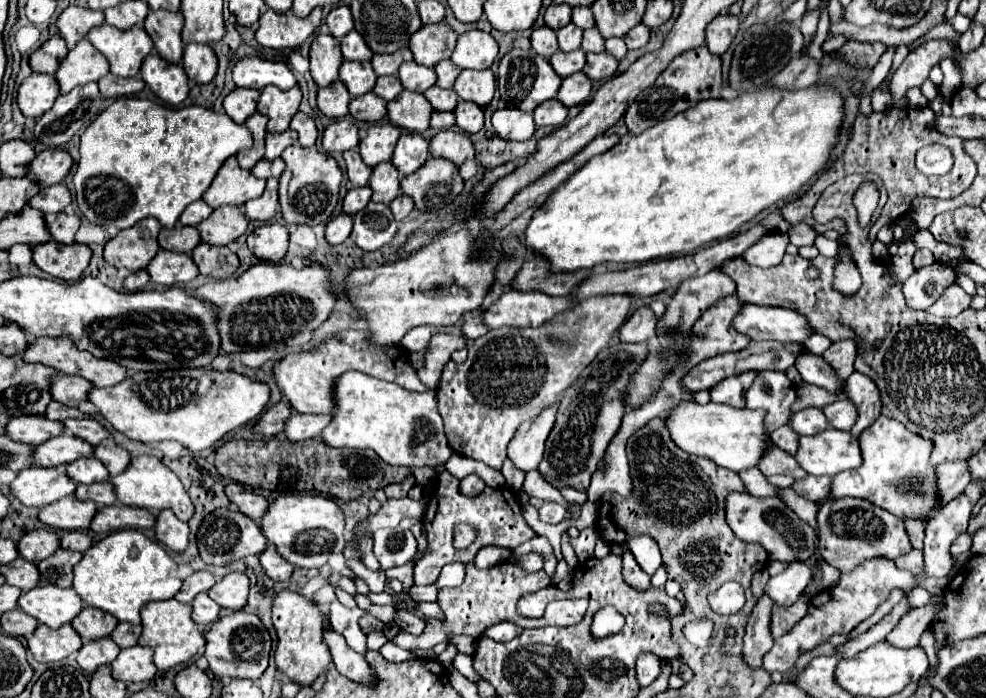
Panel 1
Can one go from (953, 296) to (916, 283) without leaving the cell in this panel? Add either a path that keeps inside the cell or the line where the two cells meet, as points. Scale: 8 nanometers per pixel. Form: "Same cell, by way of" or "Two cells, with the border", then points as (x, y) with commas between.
Two cells, with the border (927, 311), (927, 308), (930, 308), (942, 296), (942, 293), (951, 284), (955, 283)

